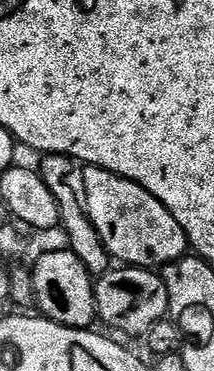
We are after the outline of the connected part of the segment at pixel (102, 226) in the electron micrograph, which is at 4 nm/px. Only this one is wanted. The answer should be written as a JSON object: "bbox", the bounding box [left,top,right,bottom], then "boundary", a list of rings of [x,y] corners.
{"bbox":[82,166,188,269],"boundary":[[[83,166],[82,197],[111,260],[131,267],[161,269],[187,254],[188,240],[180,221],[138,183],[99,167]]]}

